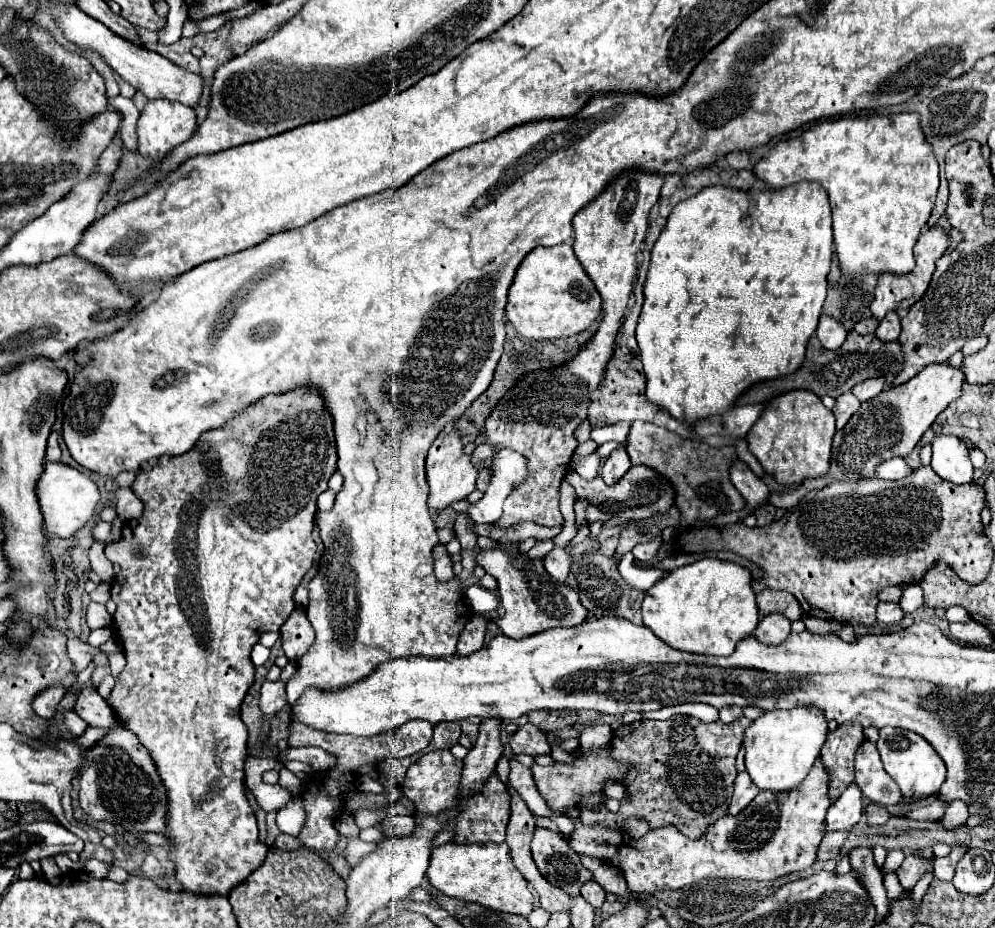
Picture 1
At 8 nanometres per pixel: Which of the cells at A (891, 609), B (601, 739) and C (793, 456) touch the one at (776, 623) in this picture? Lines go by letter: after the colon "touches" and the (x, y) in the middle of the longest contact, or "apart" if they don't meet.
A: apart
B: apart
C: apart

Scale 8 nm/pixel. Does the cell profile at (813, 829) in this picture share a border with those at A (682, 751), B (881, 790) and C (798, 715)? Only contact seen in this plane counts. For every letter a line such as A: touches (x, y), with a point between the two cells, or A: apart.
A: touches (684, 834)
B: apart
C: touches (795, 786)

